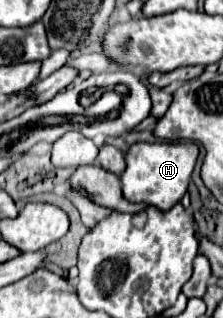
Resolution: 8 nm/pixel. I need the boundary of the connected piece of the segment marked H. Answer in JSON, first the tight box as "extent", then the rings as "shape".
{"extent":[119,142,199,210],"shape":[[[139,142],[139,144],[133,144],[131,150],[125,154],[127,170],[119,176],[121,186],[123,186],[123,196],[129,202],[145,202],[159,210],[169,210],[171,206],[181,202],[181,198],[185,196],[197,156],[199,156],[199,148],[191,142],[183,142],[183,144]]]}

